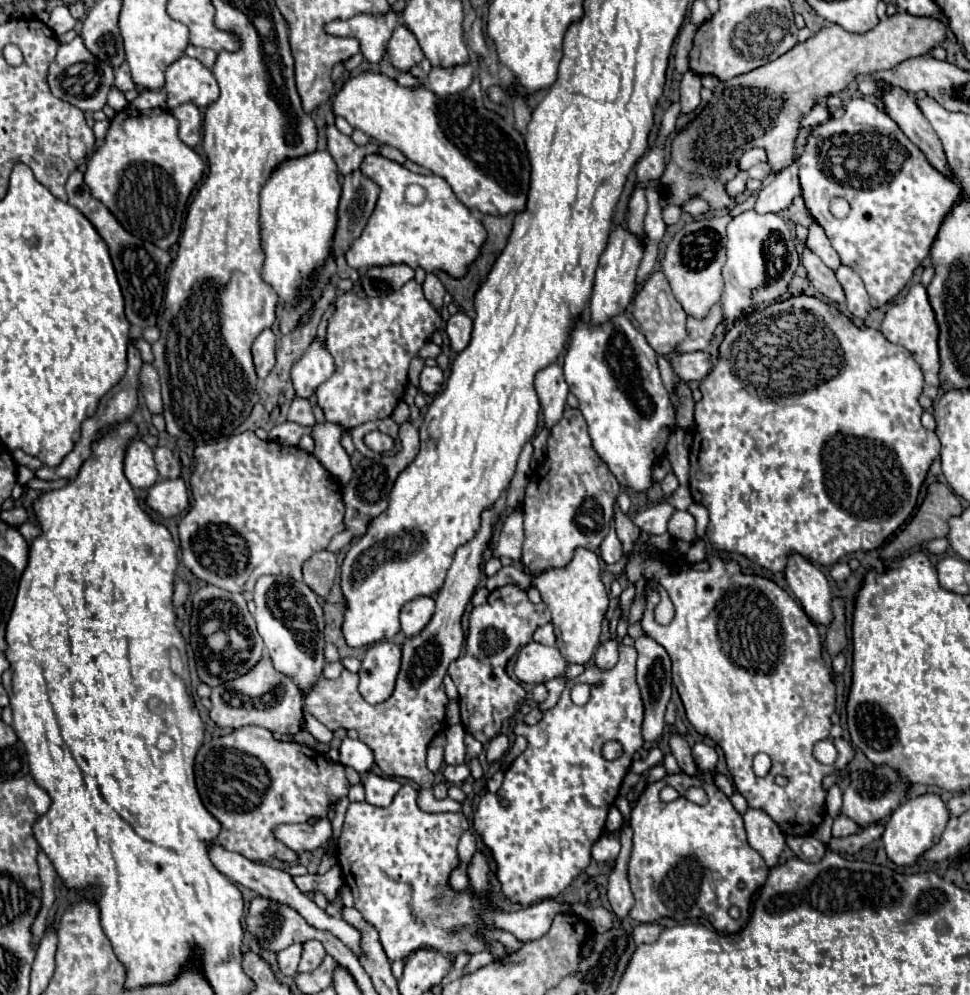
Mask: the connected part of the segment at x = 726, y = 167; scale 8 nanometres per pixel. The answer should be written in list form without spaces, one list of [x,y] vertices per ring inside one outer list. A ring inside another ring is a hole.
[[[910,13],[886,17],[866,33],[848,33],[832,23],[782,57],[744,75],[718,81],[708,107],[700,109],[672,139],[670,161],[660,179],[666,187],[668,203],[680,207],[688,199],[700,197],[710,207],[724,209],[724,199],[730,199],[726,181],[738,175],[742,151],[764,147],[772,163],[772,173],[778,173],[792,163],[800,119],[810,113],[814,101],[846,89],[856,75],[892,69],[906,59],[924,55],[944,39],[946,25],[942,21]]]

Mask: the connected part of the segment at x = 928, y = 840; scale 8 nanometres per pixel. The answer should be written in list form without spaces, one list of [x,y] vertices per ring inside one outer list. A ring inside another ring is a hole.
[[[924,793],[902,803],[898,809],[892,811],[886,823],[886,831],[882,835],[888,859],[894,861],[896,865],[914,865],[916,859],[938,841],[948,819],[950,819],[950,811],[936,793]]]

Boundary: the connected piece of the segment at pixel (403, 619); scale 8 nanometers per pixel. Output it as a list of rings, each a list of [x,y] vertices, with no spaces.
[[[416,597],[410,603],[402,607],[400,613],[400,623],[402,623],[402,633],[406,637],[418,635],[430,621],[434,613],[434,599],[432,597]]]

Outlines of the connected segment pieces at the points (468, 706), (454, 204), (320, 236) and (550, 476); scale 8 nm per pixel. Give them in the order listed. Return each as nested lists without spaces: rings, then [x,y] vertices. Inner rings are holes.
[[[516,585],[494,589],[484,605],[472,609],[466,637],[466,655],[450,663],[448,675],[460,693],[458,701],[462,725],[480,743],[494,739],[500,733],[502,723],[510,719],[522,705],[526,691],[520,681],[508,677],[506,665],[516,655],[516,651],[530,641],[528,635],[532,635],[536,627],[548,622],[551,622],[551,613],[546,605],[530,603],[526,593]]]
[[[378,153],[368,155],[360,167],[380,185],[380,197],[360,239],[356,239],[346,253],[348,265],[354,269],[370,269],[378,265],[406,263],[412,269],[440,269],[448,271],[452,277],[462,277],[470,261],[478,257],[478,249],[486,239],[486,229],[472,217],[470,209],[456,199],[452,187],[438,175],[412,173],[404,165],[394,163]],[[410,183],[418,183],[426,189],[424,203],[410,205],[406,201],[404,191]]]
[[[314,151],[302,157],[292,157],[282,161],[272,169],[266,185],[260,193],[260,223],[262,223],[262,247],[266,253],[262,279],[274,287],[284,303],[298,305],[296,291],[300,283],[326,263],[330,253],[330,241],[336,229],[336,209],[340,199],[340,171],[328,151]]]
[[[566,407],[562,419],[552,427],[548,437],[546,459],[526,487],[524,497],[524,545],[522,565],[532,573],[548,567],[562,567],[574,555],[576,547],[596,549],[610,533],[612,509],[620,485],[608,465],[592,447],[588,425],[580,409]]]

